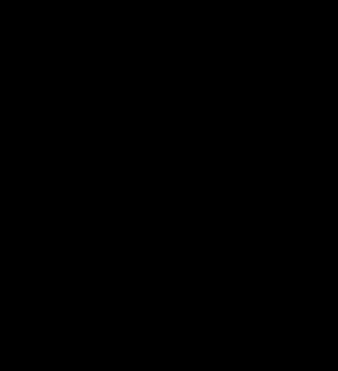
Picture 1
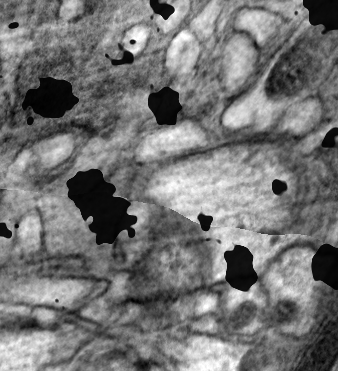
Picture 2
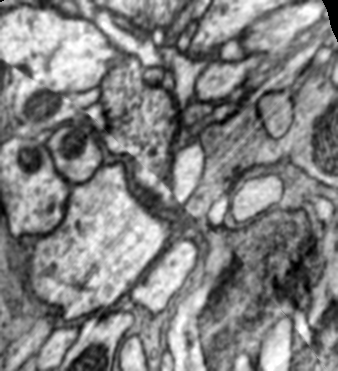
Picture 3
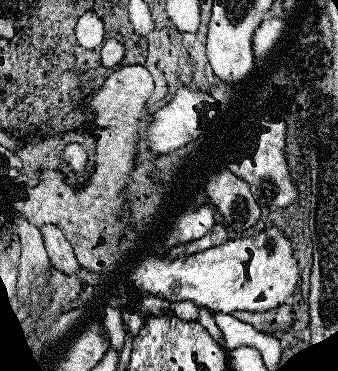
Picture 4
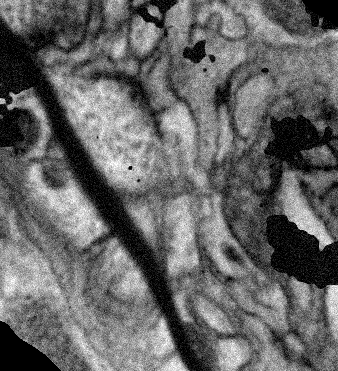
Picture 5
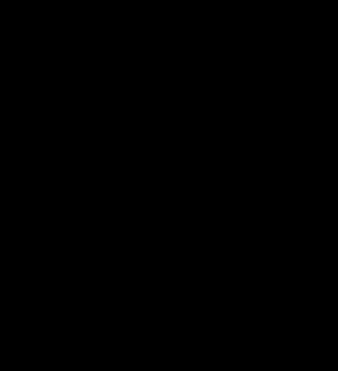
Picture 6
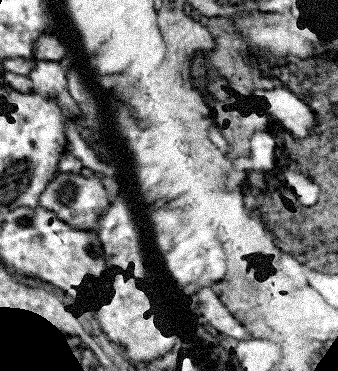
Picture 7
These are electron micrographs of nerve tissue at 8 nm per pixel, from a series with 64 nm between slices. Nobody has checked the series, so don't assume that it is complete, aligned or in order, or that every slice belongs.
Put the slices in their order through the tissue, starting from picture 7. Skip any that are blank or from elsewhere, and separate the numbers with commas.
7, 5, 3, 2, 4

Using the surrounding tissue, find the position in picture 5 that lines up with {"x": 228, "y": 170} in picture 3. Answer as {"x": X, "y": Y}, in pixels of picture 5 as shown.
{"x": 212, "y": 96}

